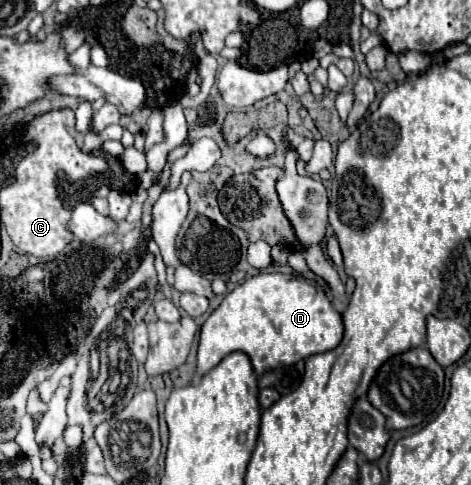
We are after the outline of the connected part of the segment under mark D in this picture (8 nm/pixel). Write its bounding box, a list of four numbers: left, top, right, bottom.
[197,272,343,376]

